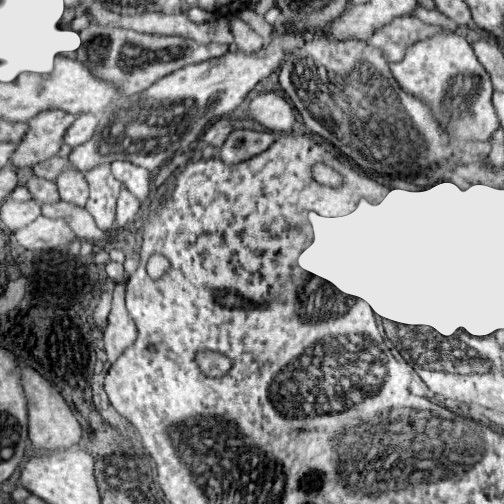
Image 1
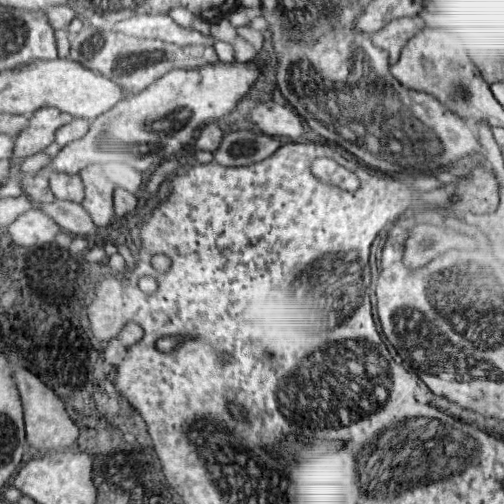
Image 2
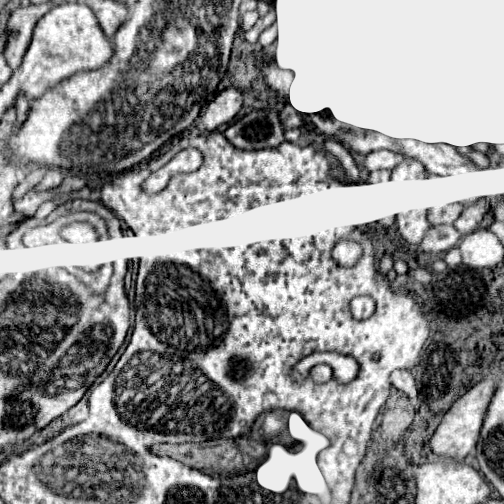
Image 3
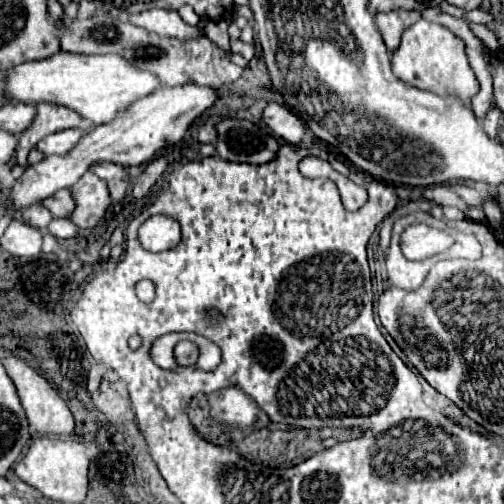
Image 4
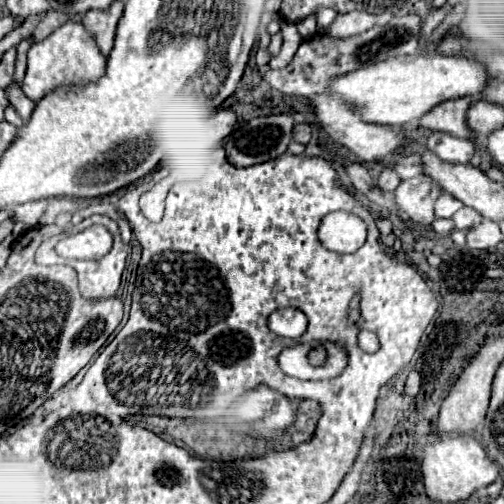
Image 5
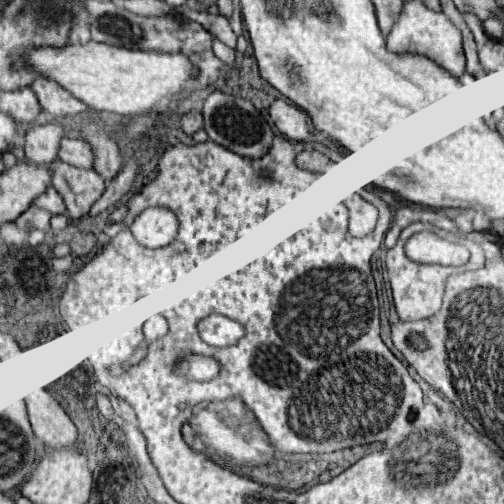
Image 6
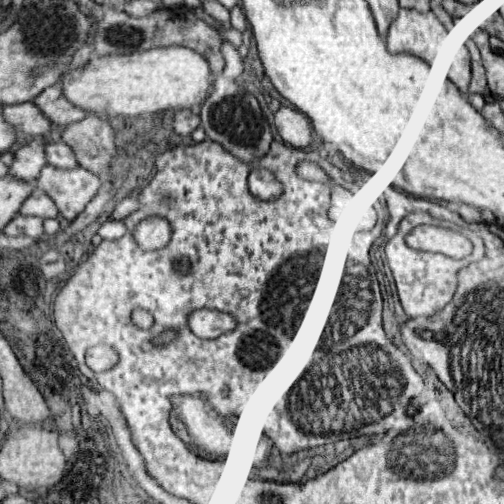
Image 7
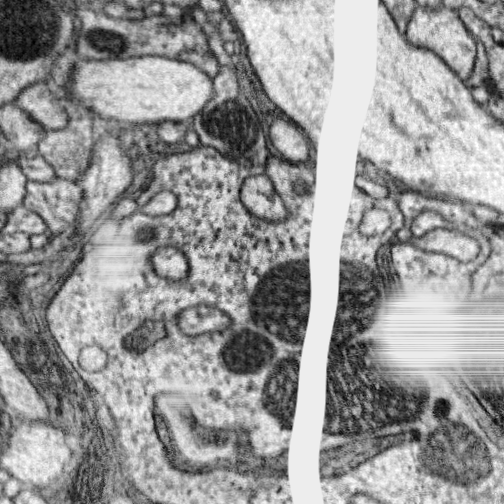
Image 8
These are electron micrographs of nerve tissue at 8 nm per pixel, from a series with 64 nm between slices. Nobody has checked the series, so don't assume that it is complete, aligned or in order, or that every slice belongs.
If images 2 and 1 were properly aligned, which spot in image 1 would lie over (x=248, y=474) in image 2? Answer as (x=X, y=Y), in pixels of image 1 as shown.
(x=237, y=471)

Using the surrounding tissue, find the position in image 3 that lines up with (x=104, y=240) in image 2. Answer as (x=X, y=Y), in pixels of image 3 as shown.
(x=404, y=259)

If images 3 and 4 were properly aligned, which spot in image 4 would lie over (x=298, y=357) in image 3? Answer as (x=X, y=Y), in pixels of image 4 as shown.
(x=209, y=335)

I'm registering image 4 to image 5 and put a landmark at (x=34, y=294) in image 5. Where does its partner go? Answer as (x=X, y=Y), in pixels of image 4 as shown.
(x=476, y=292)

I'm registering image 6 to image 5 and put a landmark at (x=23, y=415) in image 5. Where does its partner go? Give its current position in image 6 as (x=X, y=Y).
(x=484, y=429)

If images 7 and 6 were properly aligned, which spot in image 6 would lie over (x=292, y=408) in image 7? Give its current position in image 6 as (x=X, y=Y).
(x=293, y=417)

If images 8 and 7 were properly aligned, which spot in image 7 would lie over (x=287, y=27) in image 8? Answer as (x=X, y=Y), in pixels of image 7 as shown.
(x=298, y=24)

